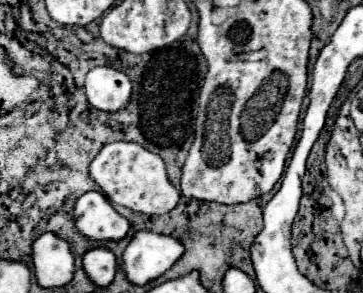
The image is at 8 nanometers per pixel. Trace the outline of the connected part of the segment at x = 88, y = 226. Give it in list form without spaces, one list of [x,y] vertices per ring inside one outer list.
[[[96,190],[82,194],[74,204],[76,228],[94,240],[120,240],[128,234],[130,224],[120,216],[108,198]]]

